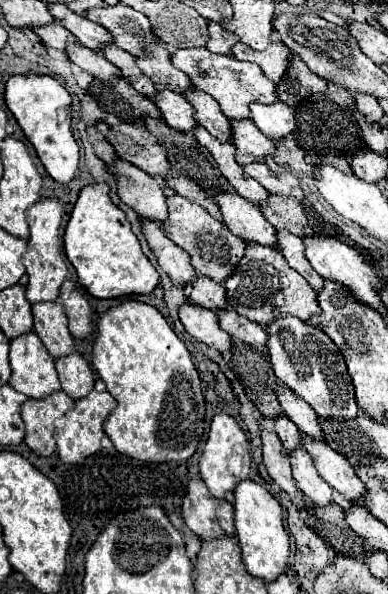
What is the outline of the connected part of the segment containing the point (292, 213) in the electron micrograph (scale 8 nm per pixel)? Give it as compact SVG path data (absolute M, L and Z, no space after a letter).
M269 196L269 200L261 204L261 212L277 230L287 230L299 238L313 236L313 230L301 204L291 196Z

